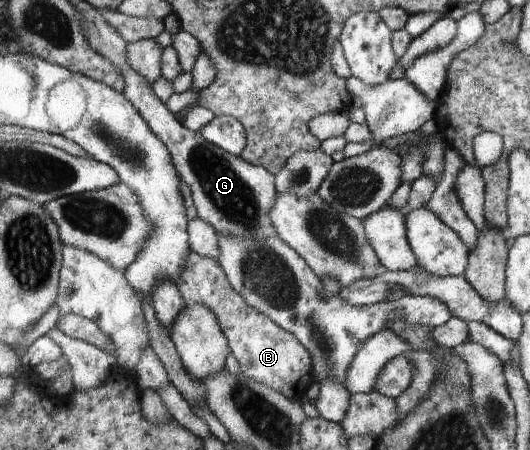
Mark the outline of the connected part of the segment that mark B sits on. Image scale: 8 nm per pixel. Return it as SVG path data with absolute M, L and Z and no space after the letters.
M190 249L190 254L186 258L186 266L182 268L182 274L178 274L175 285L178 287L180 296L184 301L184 307L188 308L188 306L194 306L194 304L202 304L216 316L219 327L227 338L230 352L238 360L241 371L248 378L261 382L264 386L278 391L286 398L301 400L308 387L314 382L313 362L308 350L298 342L298 338L294 334L272 322L266 314L258 312L252 306L248 306L246 301L233 290L219 261L212 260L212 258L202 258L202 256L198 256L196 252Z

